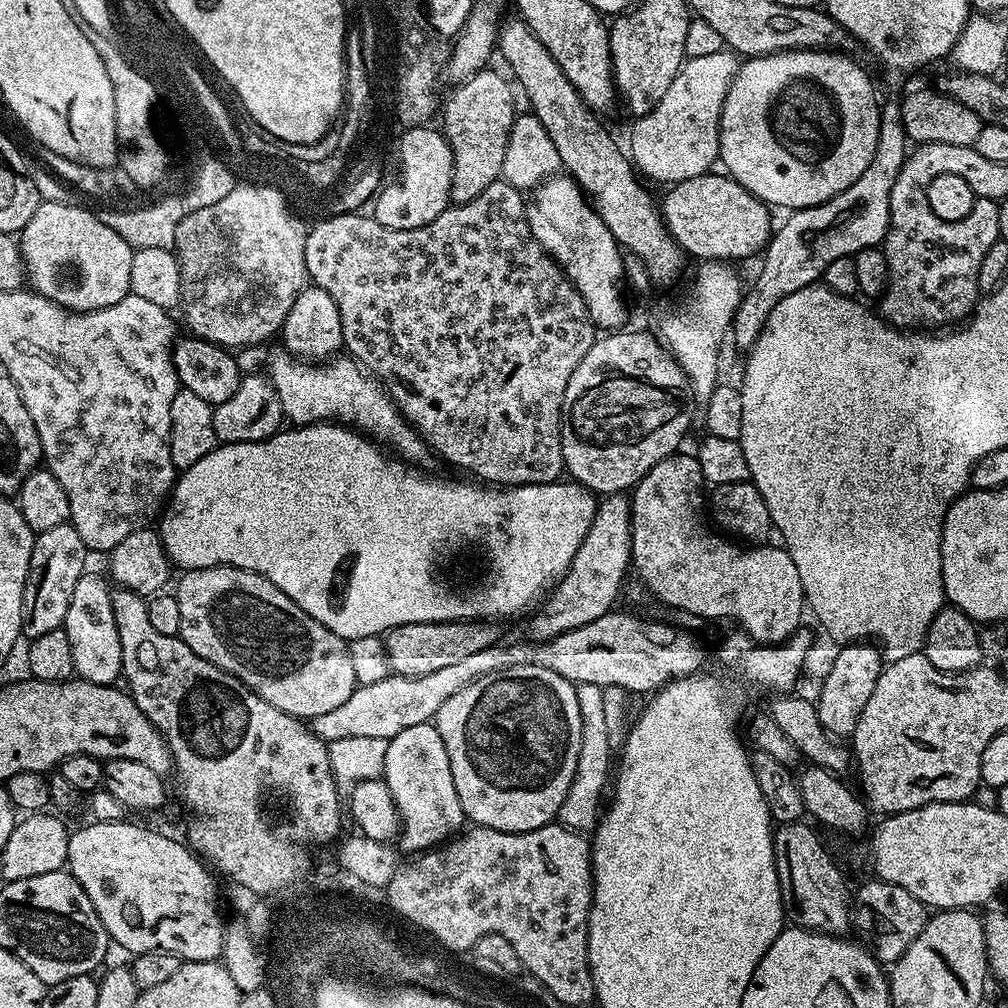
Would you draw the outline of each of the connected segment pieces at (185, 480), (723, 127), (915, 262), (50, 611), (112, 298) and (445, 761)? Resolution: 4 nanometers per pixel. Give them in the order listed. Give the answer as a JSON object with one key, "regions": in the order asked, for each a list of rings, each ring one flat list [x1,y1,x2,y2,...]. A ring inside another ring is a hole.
{"regions":[[[339,422,288,426,275,432,268,440,220,444,213,452,206,454,206,458,198,458,194,466,183,469,176,483,172,485,166,507,158,520,160,540,164,544,168,559,180,570,227,566,256,572,262,578,274,582,274,586,278,586,282,594,286,594,298,607,306,610,310,618,322,622,326,630,351,642,367,636,379,637,387,633,389,628,414,622,431,624,459,620,492,622,504,620,507,616,522,615,536,599,539,601,545,595,544,587,547,584,552,586,564,579,578,546,582,546,582,538,586,538,590,530,590,522,596,513,597,497,575,482,515,486,467,484,464,480,443,480,440,476,423,476,419,467,409,466,399,458,388,461,387,455,389,456,389,453,375,440]],[[801,48,791,52,771,52,765,56,753,56,745,59,739,65,733,80,727,86,724,105,721,108,720,118,720,153,719,163,724,163,723,171,731,176,733,180,739,182,744,188,750,190,765,204,773,209,788,208,795,210,798,208,809,208,818,206,846,190,858,178,862,178,862,170,870,166,870,162,876,153,876,143,878,142,878,126,880,125,881,105,876,104,876,92,872,89,872,80,864,73,864,68,856,60,851,60,848,54,840,50,813,50,811,48]],[[900,172,898,178,894,178,894,190,890,190,890,222,882,245,888,263,888,287,884,295,879,297,878,312,895,328,944,330,967,320,981,299,978,272,987,251,1000,239,1000,206,993,197,977,197,966,218,940,219,930,206,928,192,920,192,920,188,912,184,912,176,916,176,916,172]],[[71,522,54,526,54,530,46,530,36,536,34,550,30,554,30,570,26,574,20,627,21,633,28,640,64,627,70,597,74,595,74,585,77,584,78,578,84,576,84,559,89,559,89,556,88,548,82,538,78,538,78,530]],[[45,200,34,210,30,222,18,234,20,256,24,259,26,280,31,291,44,296,58,306,68,308,71,312,89,312,114,306,130,294,130,262,134,249,96,213,80,208,79,203,59,204]],[[435,723,410,726,410,730,402,730,402,734,388,741,382,779,390,786,390,794,400,812,402,831,398,844,401,849,404,847,411,854,431,850,465,827,462,802,458,802,454,774,450,774,450,754,446,754]]]}

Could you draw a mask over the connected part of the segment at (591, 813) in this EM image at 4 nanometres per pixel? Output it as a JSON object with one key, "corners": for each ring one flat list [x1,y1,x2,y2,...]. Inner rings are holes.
{"corners":[[579,684,576,687,578,710,582,717,582,750,570,790,560,807,559,823,572,832,588,834,595,829,601,815,600,799,604,796,604,787,609,787,610,773,614,768,614,751,606,734,603,687,596,684]]}

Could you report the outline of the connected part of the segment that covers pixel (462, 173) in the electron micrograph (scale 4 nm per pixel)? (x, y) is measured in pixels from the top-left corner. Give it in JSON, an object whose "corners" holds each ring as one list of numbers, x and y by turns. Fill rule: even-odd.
{"corners":[[491,70,476,72,463,84,455,85,451,89,452,97,445,104,443,101,442,131,452,147,452,185,449,192,452,204,465,204,478,198,486,186,501,179,507,140,518,115,518,108,512,101,513,85,509,84]]}

